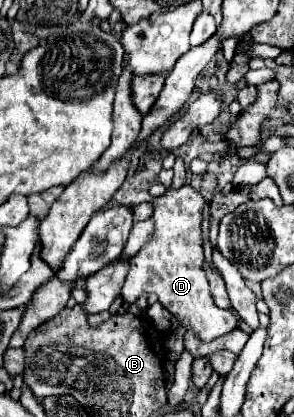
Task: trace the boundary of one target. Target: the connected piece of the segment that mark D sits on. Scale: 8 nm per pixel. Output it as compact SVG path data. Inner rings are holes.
M189 184L175 190L169 188L153 204L153 240L149 240L131 260L129 272L121 290L125 302L133 304L141 294L157 294L157 300L167 308L183 328L191 328L205 342L231 332L237 326L235 314L215 306L209 282L203 270L203 206L205 200Z

